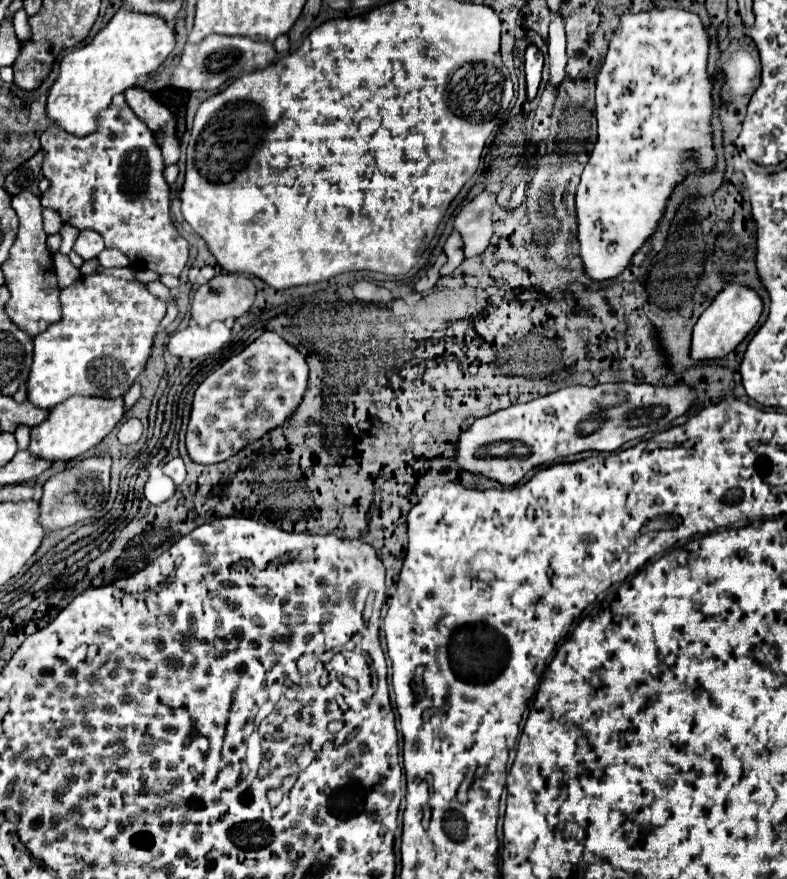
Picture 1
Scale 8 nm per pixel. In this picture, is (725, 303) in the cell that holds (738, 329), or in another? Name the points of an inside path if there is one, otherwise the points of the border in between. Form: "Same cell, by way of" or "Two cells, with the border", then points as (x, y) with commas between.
Same cell, by way of (729, 316)

